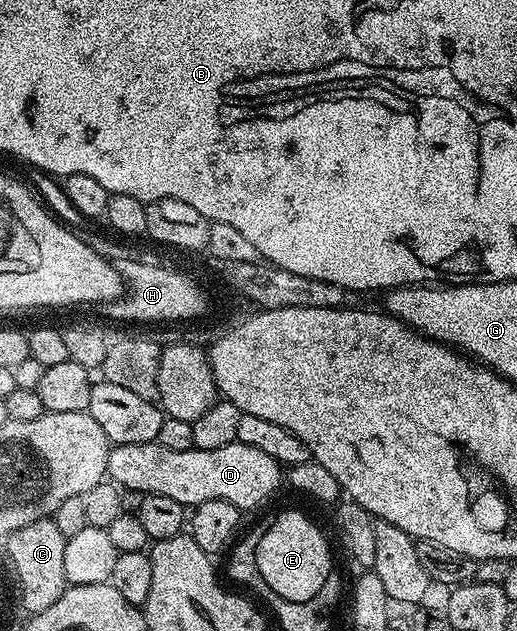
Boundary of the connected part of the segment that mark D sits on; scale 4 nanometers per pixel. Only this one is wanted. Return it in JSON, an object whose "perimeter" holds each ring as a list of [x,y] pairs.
{"perimeter":[[[155,442],[118,444],[109,451],[106,476],[123,489],[162,494],[186,506],[221,500],[230,502],[230,506],[248,510],[258,507],[259,504],[267,505],[268,495],[279,490],[280,480],[282,484],[282,465],[263,450],[239,442],[221,446],[216,450],[194,447],[185,452],[166,450],[166,446]]]}

